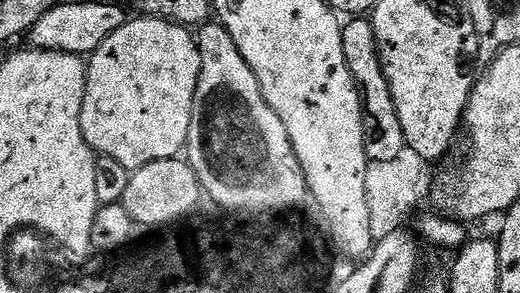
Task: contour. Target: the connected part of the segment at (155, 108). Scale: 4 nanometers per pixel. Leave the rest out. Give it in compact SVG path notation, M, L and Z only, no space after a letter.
M133 16L87 58L86 95L82 103L82 135L101 157L115 159L130 171L185 152L200 74L196 38L183 25L160 17Z

